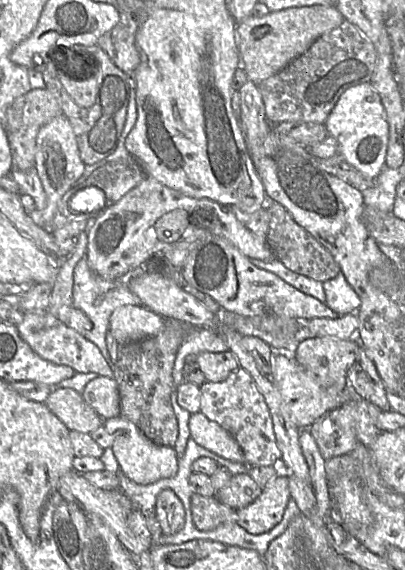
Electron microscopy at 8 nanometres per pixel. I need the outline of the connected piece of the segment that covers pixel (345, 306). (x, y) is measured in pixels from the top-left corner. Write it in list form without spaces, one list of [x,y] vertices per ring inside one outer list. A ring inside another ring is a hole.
[[[342,272],[335,278],[324,281],[323,287],[326,304],[340,316],[355,313],[359,309],[361,299]]]

